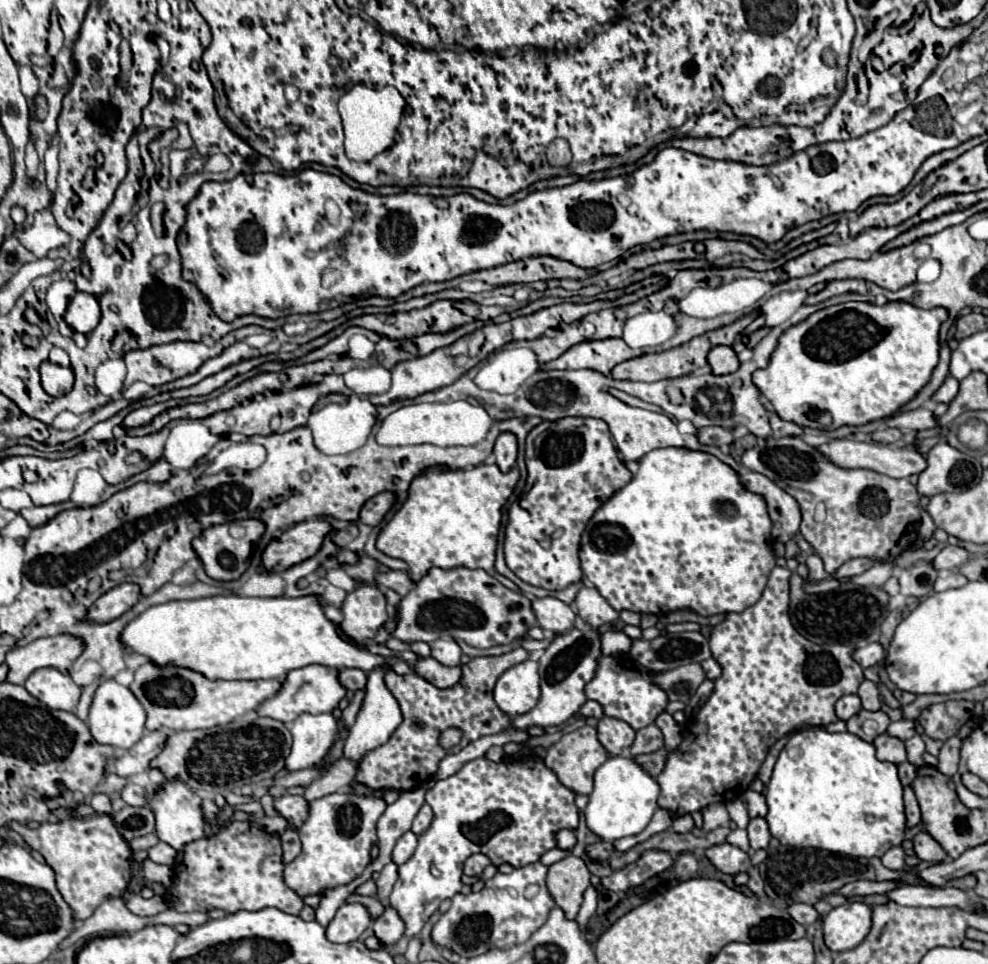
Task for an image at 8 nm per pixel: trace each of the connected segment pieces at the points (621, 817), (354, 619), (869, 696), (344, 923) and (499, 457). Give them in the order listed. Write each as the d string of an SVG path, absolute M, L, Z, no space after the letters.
M610 757L594 775L594 791L584 809L586 825L604 841L636 835L650 823L658 809L658 795L660 787L656 779L650 777L632 757Z
M360 583L360 587L346 595L342 603L342 615L342 631L358 643L368 643L388 621L386 597L376 585Z
M864 681L858 689L858 695L862 699L862 707L868 711L876 711L880 709L882 701L880 701L880 691L878 691L878 683L874 681Z
M344 903L326 927L326 935L334 943L350 943L356 941L372 925L372 921L374 919L364 905Z
M502 433L496 439L494 445L494 455L496 455L496 465L506 473L510 467L516 463L518 455L518 439L514 439L514 433Z

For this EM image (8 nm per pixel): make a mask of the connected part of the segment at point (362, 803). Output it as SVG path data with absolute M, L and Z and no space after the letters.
M330 793L322 799L310 801L310 815L306 823L298 829L300 841L302 841L302 853L284 869L284 881L290 889L294 889L300 897L312 895L312 893L324 893L324 889L332 889L344 883L350 883L354 877L358 877L366 865L370 863L370 851L374 845L378 845L376 837L376 821L386 809L386 803L382 797L364 797L356 793Z

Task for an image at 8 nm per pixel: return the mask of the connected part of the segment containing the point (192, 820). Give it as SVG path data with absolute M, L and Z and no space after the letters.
M166 781L160 791L150 799L150 807L156 815L156 835L160 841L172 845L174 849L182 849L186 843L196 841L204 835L204 819L200 809L200 799L182 783L182 781Z

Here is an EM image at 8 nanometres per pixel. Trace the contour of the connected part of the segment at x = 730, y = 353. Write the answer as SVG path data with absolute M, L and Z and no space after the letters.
M718 345L708 353L708 363L710 363L710 369L712 369L714 375L734 373L738 369L738 365L740 365L734 349L724 347L724 345Z

